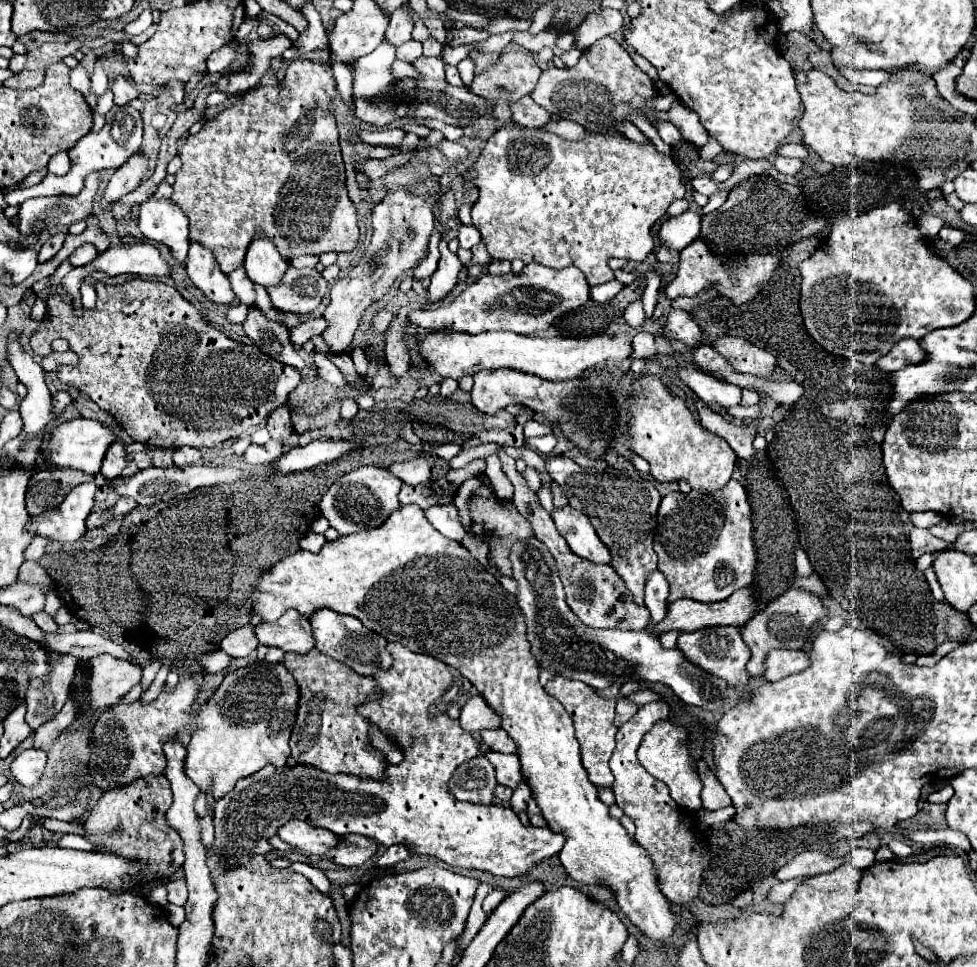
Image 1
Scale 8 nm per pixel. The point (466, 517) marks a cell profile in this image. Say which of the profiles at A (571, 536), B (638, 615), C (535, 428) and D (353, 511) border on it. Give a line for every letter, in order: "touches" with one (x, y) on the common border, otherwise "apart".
A: apart
B: touches (524, 516)
C: apart
D: apart

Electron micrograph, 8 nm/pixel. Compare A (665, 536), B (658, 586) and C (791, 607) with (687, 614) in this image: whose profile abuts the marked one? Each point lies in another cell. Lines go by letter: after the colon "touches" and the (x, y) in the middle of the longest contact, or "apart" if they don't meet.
A: touches (709, 602)
B: touches (663, 619)
C: touches (749, 619)

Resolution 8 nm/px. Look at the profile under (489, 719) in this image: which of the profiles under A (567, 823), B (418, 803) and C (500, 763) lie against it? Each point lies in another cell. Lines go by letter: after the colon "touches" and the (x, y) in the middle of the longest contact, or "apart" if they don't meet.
A: touches (491, 709)
B: touches (462, 728)
C: apart

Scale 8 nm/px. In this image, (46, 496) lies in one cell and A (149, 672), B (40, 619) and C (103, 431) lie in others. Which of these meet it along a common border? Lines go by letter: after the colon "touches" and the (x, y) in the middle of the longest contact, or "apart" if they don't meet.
A: apart
B: apart
C: touches (74, 467)

